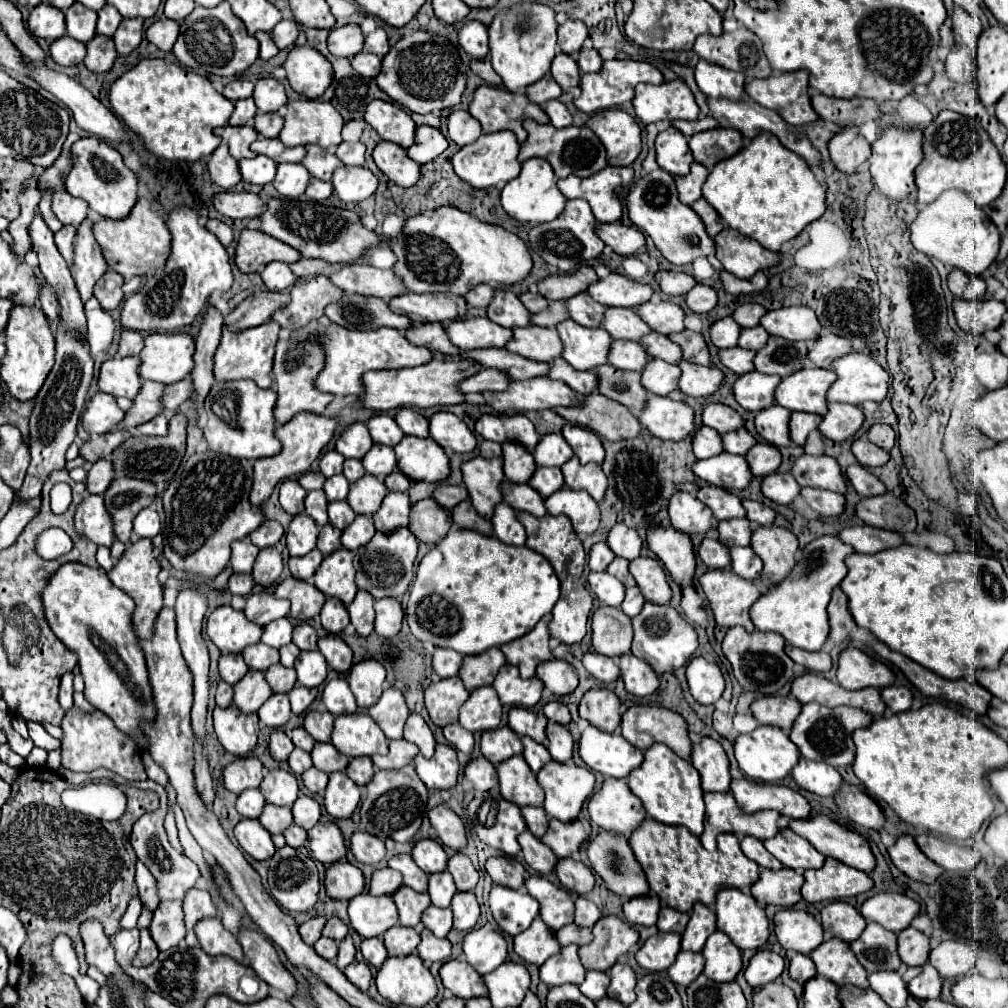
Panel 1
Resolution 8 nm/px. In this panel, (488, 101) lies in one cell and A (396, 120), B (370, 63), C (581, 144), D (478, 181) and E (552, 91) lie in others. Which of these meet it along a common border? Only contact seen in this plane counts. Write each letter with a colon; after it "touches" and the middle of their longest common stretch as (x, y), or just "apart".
A: apart
B: apart
C: touches (526, 130)
D: touches (505, 129)
E: touches (532, 101)

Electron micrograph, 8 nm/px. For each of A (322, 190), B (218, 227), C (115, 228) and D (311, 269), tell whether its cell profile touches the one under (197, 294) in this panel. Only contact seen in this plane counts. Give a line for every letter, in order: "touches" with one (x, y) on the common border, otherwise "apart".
A: apart
B: touches (213, 234)
C: touches (170, 243)
D: apart

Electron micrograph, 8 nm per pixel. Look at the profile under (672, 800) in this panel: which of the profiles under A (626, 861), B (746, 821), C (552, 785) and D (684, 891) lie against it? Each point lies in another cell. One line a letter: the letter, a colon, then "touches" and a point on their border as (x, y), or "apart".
A: apart
B: touches (705, 814)
C: apart
D: touches (674, 825)

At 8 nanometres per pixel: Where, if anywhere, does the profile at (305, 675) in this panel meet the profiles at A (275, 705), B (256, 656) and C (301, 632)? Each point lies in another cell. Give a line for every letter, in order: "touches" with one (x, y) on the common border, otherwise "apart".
A: apart
B: apart
C: touches (309, 650)

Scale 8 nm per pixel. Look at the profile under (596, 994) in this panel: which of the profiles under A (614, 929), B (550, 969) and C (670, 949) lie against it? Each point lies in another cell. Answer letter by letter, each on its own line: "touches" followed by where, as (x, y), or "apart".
A: touches (597, 969)
B: touches (584, 978)
C: apart

